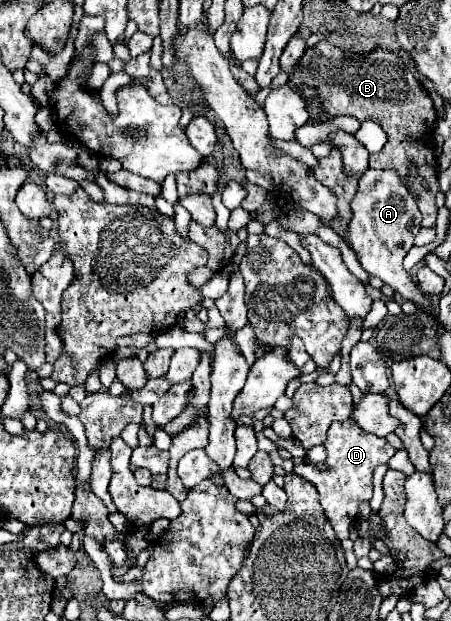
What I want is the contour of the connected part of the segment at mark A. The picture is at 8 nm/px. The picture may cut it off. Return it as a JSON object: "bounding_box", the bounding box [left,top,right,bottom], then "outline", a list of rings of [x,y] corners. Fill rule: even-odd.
{"bounding_box":[348,170,434,316],"outline":[[[368,170],[360,178],[360,188],[356,198],[352,200],[352,222],[348,228],[348,240],[350,248],[356,252],[362,268],[370,276],[382,278],[384,284],[392,286],[402,298],[414,302],[418,308],[422,308],[426,314],[434,316],[430,296],[422,294],[418,284],[408,276],[408,272],[402,266],[404,256],[414,246],[414,238],[418,234],[422,214],[418,210],[416,200],[396,174],[396,170]]]}

